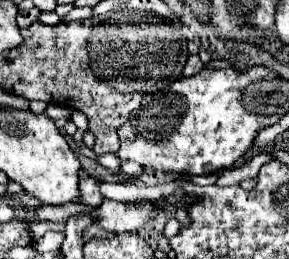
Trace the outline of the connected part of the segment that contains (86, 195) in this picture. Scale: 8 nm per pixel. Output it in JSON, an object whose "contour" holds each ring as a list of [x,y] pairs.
{"contour":[[[85,174],[79,182],[79,190],[81,190],[81,200],[79,202],[85,202],[85,204],[91,204],[91,206],[99,206],[103,202],[103,194],[99,190],[99,180],[91,174]]]}

